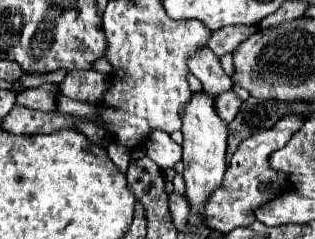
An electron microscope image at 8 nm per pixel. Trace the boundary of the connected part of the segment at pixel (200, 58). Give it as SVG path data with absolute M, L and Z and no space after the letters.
M206 49L204 53L196 53L196 57L188 63L190 63L192 75L196 75L202 81L204 91L208 95L218 97L220 93L232 89L230 77L224 73L224 69L220 65L220 59L210 49Z

